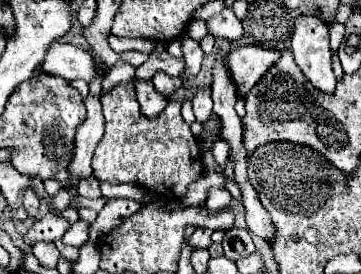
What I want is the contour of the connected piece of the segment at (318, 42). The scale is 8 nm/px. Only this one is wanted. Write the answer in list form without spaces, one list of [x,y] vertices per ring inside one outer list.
[[[298,16],[292,36],[292,54],[306,80],[320,92],[332,94],[336,78],[328,46],[328,26],[314,16]]]

